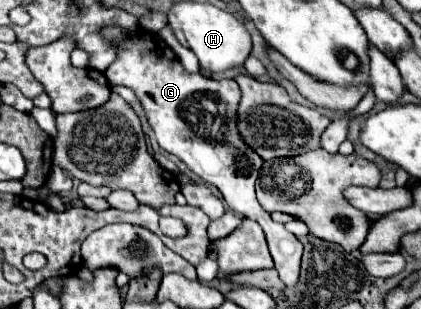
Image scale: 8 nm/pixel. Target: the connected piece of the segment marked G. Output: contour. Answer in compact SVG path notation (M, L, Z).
M106 28L104 36L118 48L118 58L104 72L108 82L112 86L120 84L132 88L146 110L158 144L166 152L178 156L200 180L216 186L236 214L256 220L262 226L280 280L286 286L296 286L300 278L302 244L282 224L274 222L256 200L254 184L264 160L238 132L240 86L236 80L212 80L204 74L188 74L180 66L176 54L152 32L142 30L136 40L126 38L118 28Z

